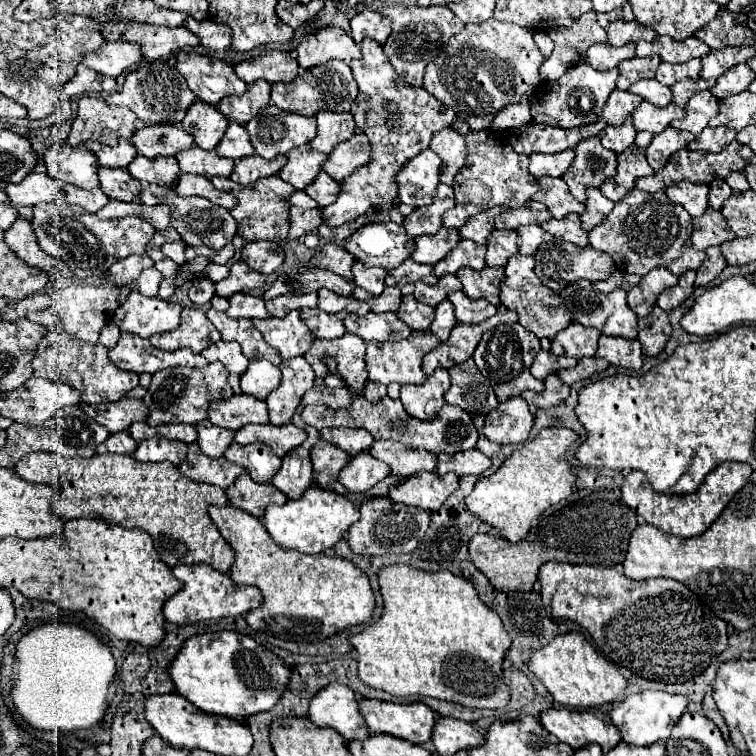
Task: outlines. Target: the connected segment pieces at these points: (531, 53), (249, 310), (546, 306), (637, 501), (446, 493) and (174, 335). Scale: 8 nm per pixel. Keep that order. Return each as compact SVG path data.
M488 19L486 23L466 25L464 31L454 35L448 47L428 63L424 89L452 107L472 131L488 131L502 107L534 95L542 81L538 73L542 61L544 57L540 55L530 29Z
M236 293L228 301L230 301L230 309L226 311L226 315L232 319L242 319L242 317L268 319L270 317L264 307L264 301L260 297L252 297L248 293Z
M512 255L512 259L506 265L506 281L500 285L500 303L506 309L512 309L520 317L520 325L534 333L538 339L548 337L554 339L554 335L562 329L566 329L572 323L572 313L566 305L562 305L562 297L542 285L542 281L534 273L534 257L524 255Z
M728 461L716 467L712 473L708 473L704 483L692 495L666 495L666 493L654 491L654 487L648 483L642 471L632 471L628 477L624 477L624 483L620 489L622 489L624 503L628 503L628 507L632 507L646 523L656 525L658 529L672 533L680 539L690 539L704 533L720 517L728 501L748 483L750 473L752 473L752 467L744 463Z
M416 473L404 479L400 485L390 487L388 497L410 507L424 511L436 511L458 489L458 477L448 473L444 477L436 473Z
M186 305L182 309L178 329L150 337L150 343L162 351L176 351L186 347L192 353L200 353L216 341L220 341L220 333L208 321L206 313L194 305Z

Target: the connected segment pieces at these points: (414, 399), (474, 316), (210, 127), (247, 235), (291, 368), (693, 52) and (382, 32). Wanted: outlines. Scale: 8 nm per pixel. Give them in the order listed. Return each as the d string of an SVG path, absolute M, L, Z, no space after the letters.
M436 369L424 385L408 385L400 389L400 401L410 417L428 421L438 415L444 405L444 393L450 387L450 375L444 369Z
M462 291L448 295L448 301L454 305L454 313L460 323L480 323L496 313L496 307L486 299L468 299Z
M194 101L186 111L182 127L194 137L198 147L214 149L224 137L228 119L224 119L224 115L220 115L220 111L216 111L214 107L208 107L208 103Z
M278 175L268 177L268 179L260 179L258 183L254 183L252 187L244 187L238 183L232 183L230 179L212 179L212 185L218 187L220 191L228 191L232 193L238 203L236 207L230 211L232 217L238 223L238 235L244 241L272 241L280 247L286 245L288 241L288 227L290 227L290 195L296 191L290 183L284 183Z
M304 357L286 359L282 365L282 383L266 397L268 415L272 425L286 425L294 409L300 405L304 393L314 385L314 371Z
M664 35L652 43L648 43L648 41L636 43L638 57L660 55L662 61L668 61L668 63L684 63L684 61L690 61L694 57L704 57L708 53L710 53L710 49L696 37L690 37L686 41L676 41L668 35Z
M362 11L350 21L350 35L356 43L362 43L362 39L370 37L370 39L378 41L380 45L384 45L390 31L392 31L390 19L382 17L376 11Z

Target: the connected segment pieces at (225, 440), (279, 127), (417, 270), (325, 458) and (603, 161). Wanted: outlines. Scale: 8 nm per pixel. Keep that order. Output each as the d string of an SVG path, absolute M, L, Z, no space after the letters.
M200 421L196 423L196 431L198 431L198 447L212 459L218 459L224 455L224 451L230 447L234 433L228 429L220 429L208 421Z
M276 105L264 107L246 125L256 153L268 161L286 155L290 149L310 143L316 137L316 119L280 111Z
M410 257L400 267L388 271L388 275L386 275L386 285L392 285L392 287L402 287L406 283L416 283L416 281L432 285L436 281L436 277L434 277L430 265L416 263Z
M318 441L310 457L312 457L316 485L328 491L336 491L340 495L348 495L348 489L342 487L342 483L338 481L338 475L344 469L344 465L350 461L350 457L338 447L332 447L330 443L324 443L324 441Z
M598 137L578 143L574 151L576 157L562 179L570 187L574 199L586 203L586 189L600 187L606 179L614 177L618 161L616 161L616 153L604 149Z

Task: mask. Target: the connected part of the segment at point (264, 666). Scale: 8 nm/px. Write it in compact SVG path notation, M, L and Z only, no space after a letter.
M236 631L190 637L168 671L176 685L176 693L194 703L200 711L240 721L272 709L290 681L290 667L284 659L260 647L252 637Z

